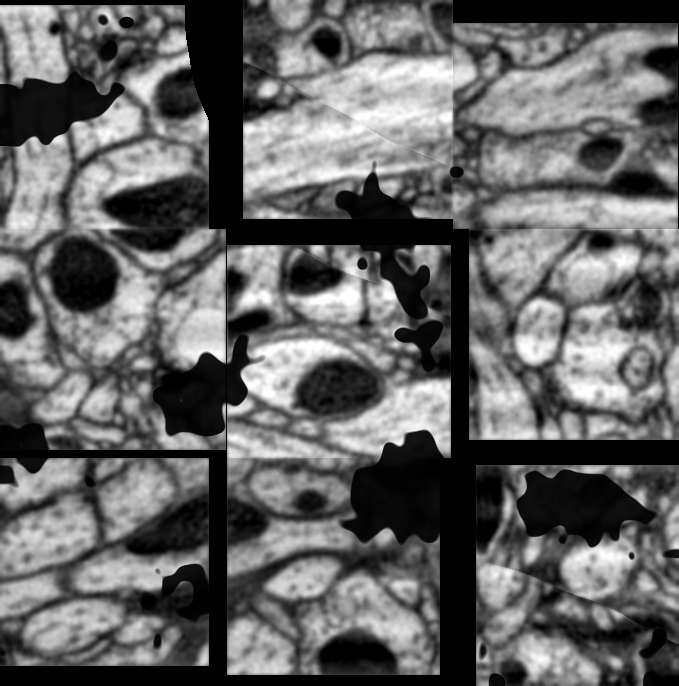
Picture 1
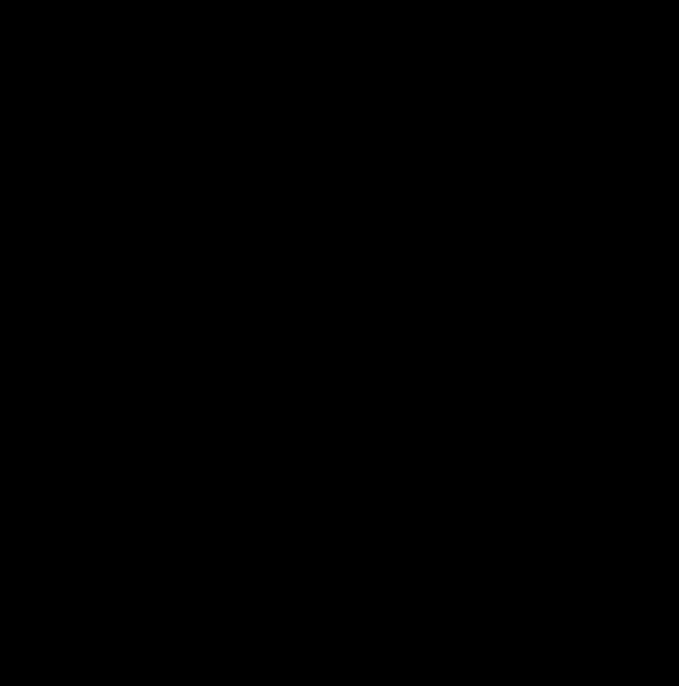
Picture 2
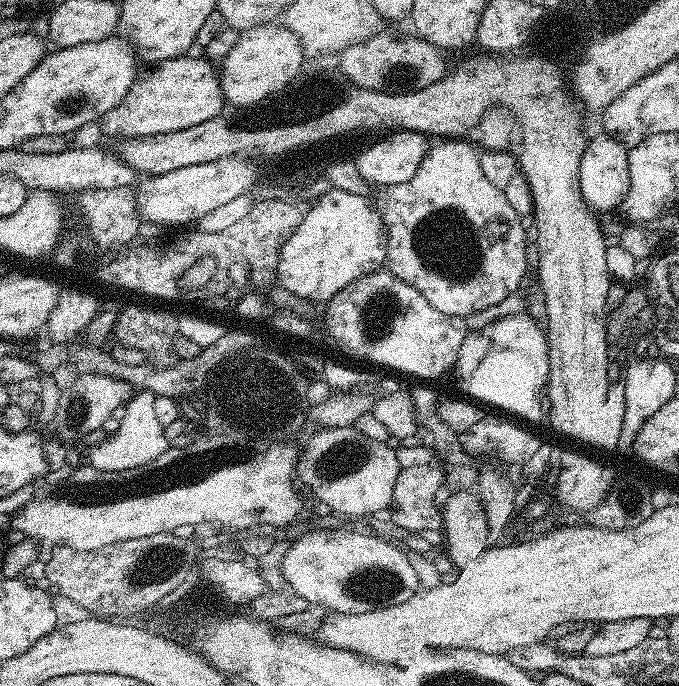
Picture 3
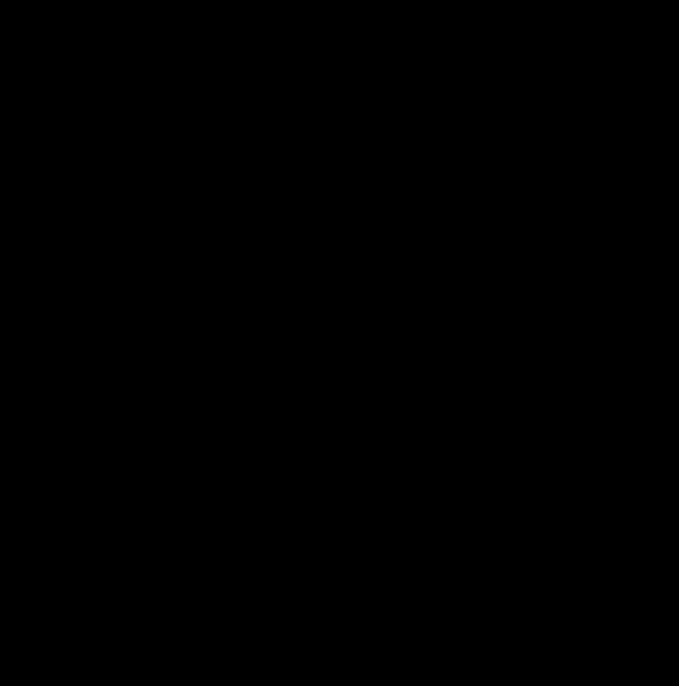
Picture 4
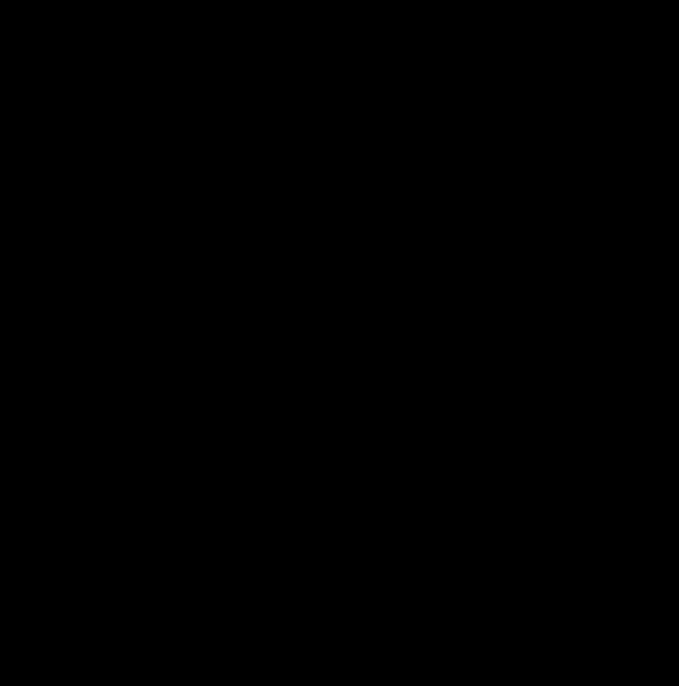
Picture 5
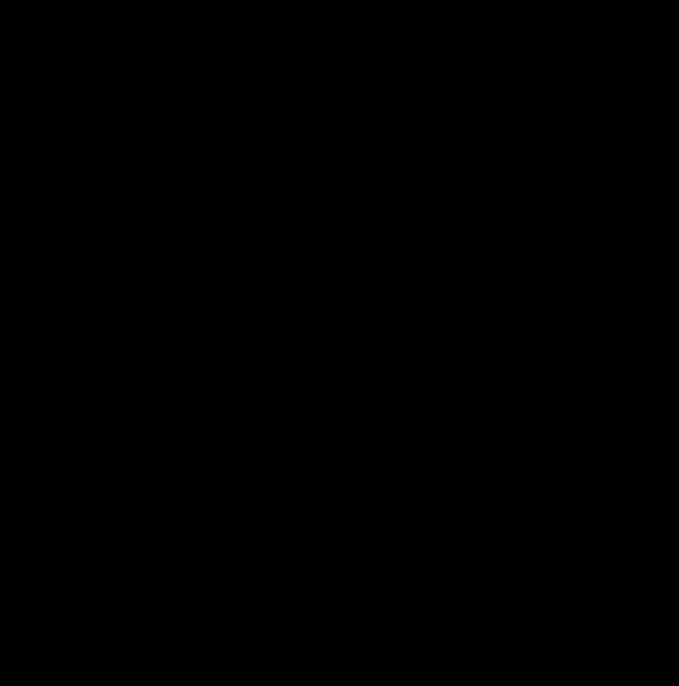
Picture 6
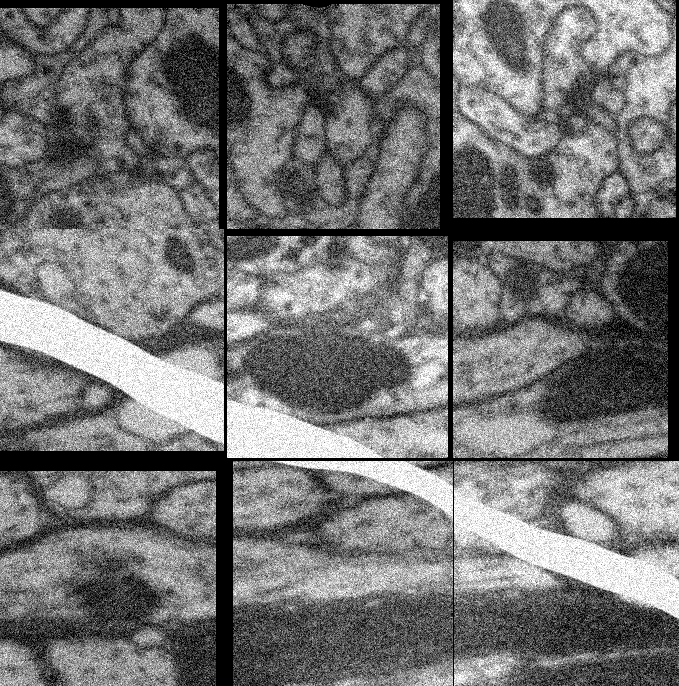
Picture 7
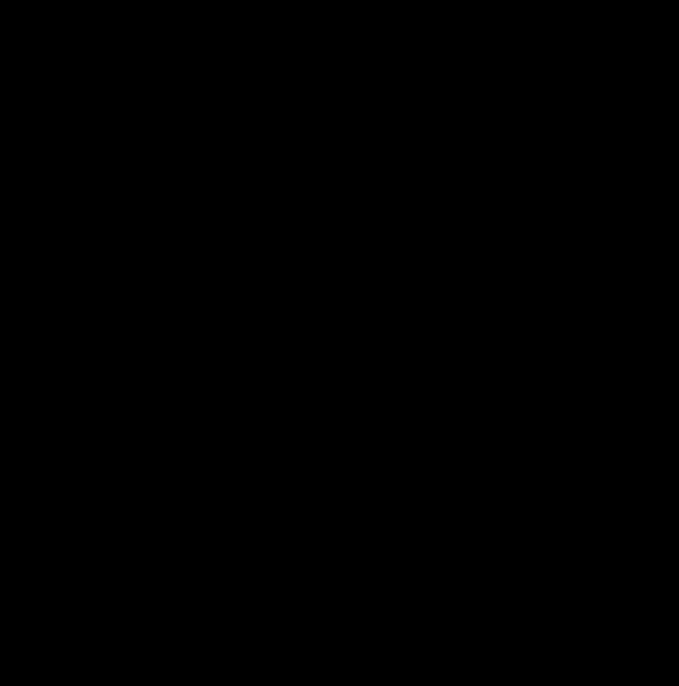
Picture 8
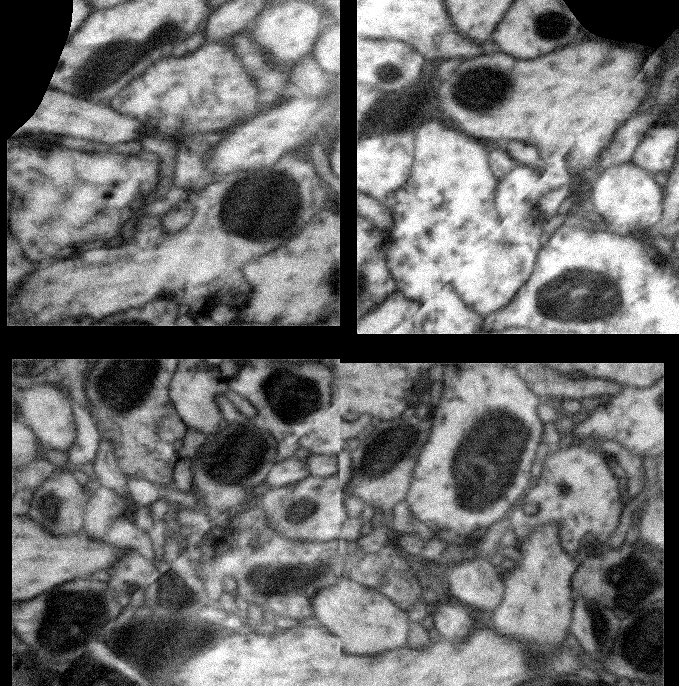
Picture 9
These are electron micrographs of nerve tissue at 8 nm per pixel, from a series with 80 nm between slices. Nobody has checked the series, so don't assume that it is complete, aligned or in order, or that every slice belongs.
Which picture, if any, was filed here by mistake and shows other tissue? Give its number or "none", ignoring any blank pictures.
7

